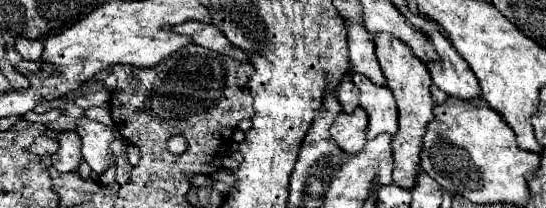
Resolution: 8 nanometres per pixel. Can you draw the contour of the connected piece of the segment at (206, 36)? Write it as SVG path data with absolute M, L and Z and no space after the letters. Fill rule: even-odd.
M189 20L189 22L177 24L177 26L169 26L169 30L177 32L177 34L183 34L183 36L191 36L193 44L199 44L199 46L209 48L209 50L215 50L219 54L231 56L231 58L235 58L239 62L245 62L247 60L245 52L239 50L239 48L233 48L229 44L229 40L223 36L223 32L217 26L213 26L213 24Z

